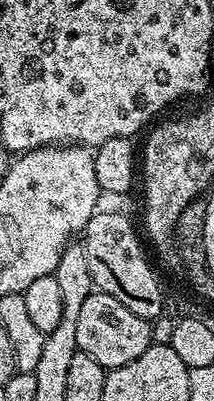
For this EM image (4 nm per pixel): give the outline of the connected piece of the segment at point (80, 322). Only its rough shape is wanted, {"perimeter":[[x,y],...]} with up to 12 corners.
{"perimeter":[[93,291],[75,344],[108,371],[153,344],[152,322]]}

